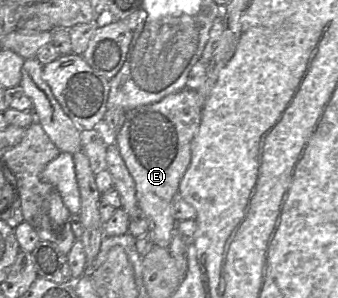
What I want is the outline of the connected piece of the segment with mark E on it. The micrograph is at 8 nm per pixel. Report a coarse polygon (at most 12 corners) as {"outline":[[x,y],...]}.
{"outline":[[185,88],[126,111],[115,144],[155,245],[173,199],[204,102]]}

